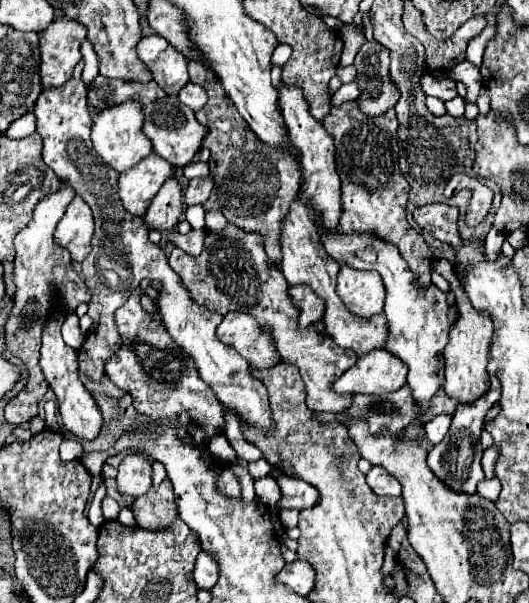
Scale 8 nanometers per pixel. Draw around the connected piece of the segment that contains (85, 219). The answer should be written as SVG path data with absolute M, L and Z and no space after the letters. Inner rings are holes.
M75 196L55 230L55 240L71 252L73 260L83 262L83 258L91 252L91 236L93 236L91 208L83 198Z

